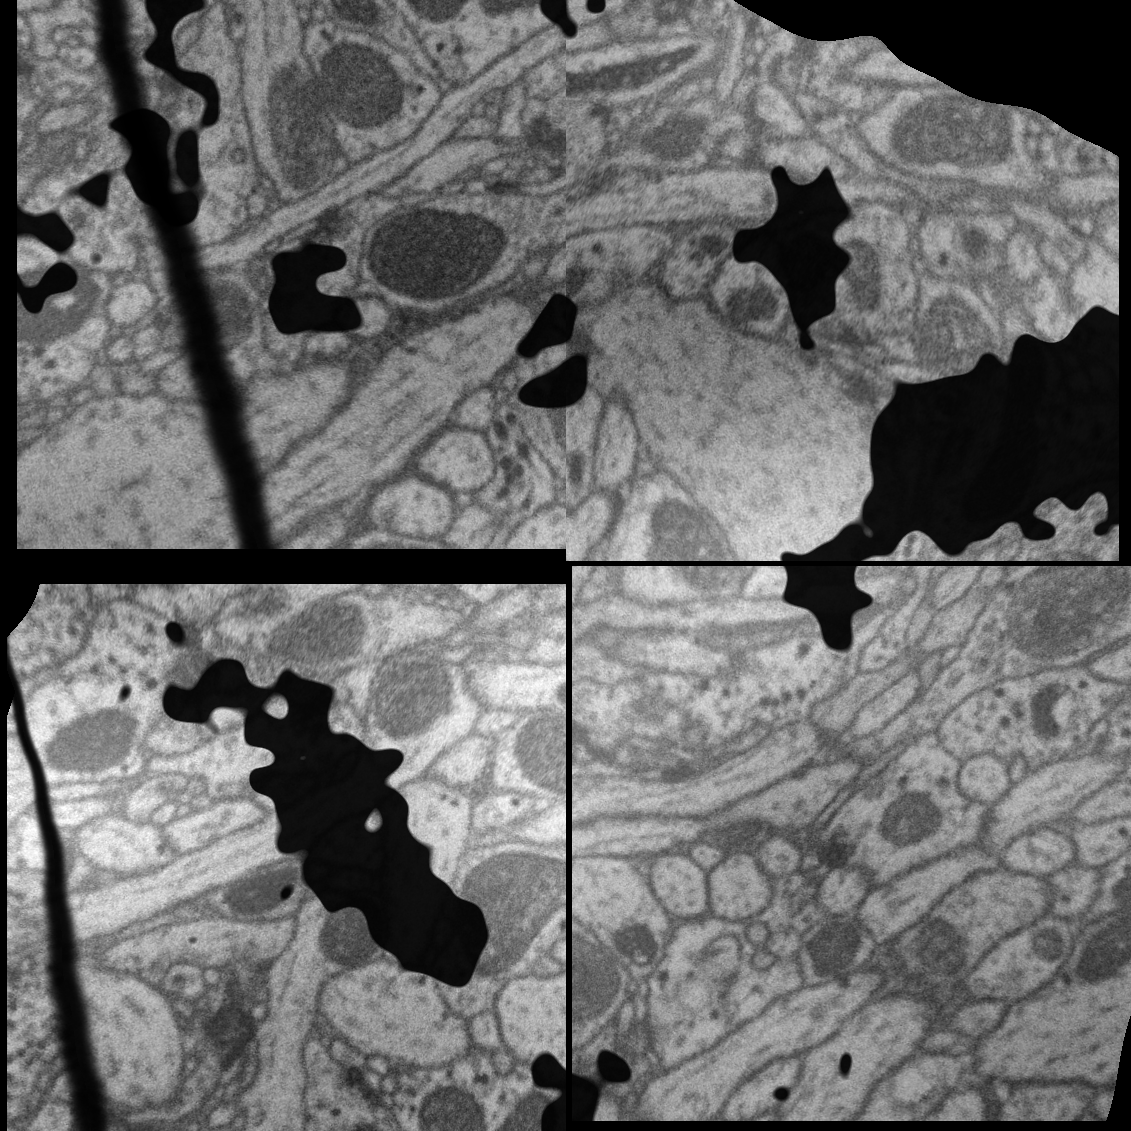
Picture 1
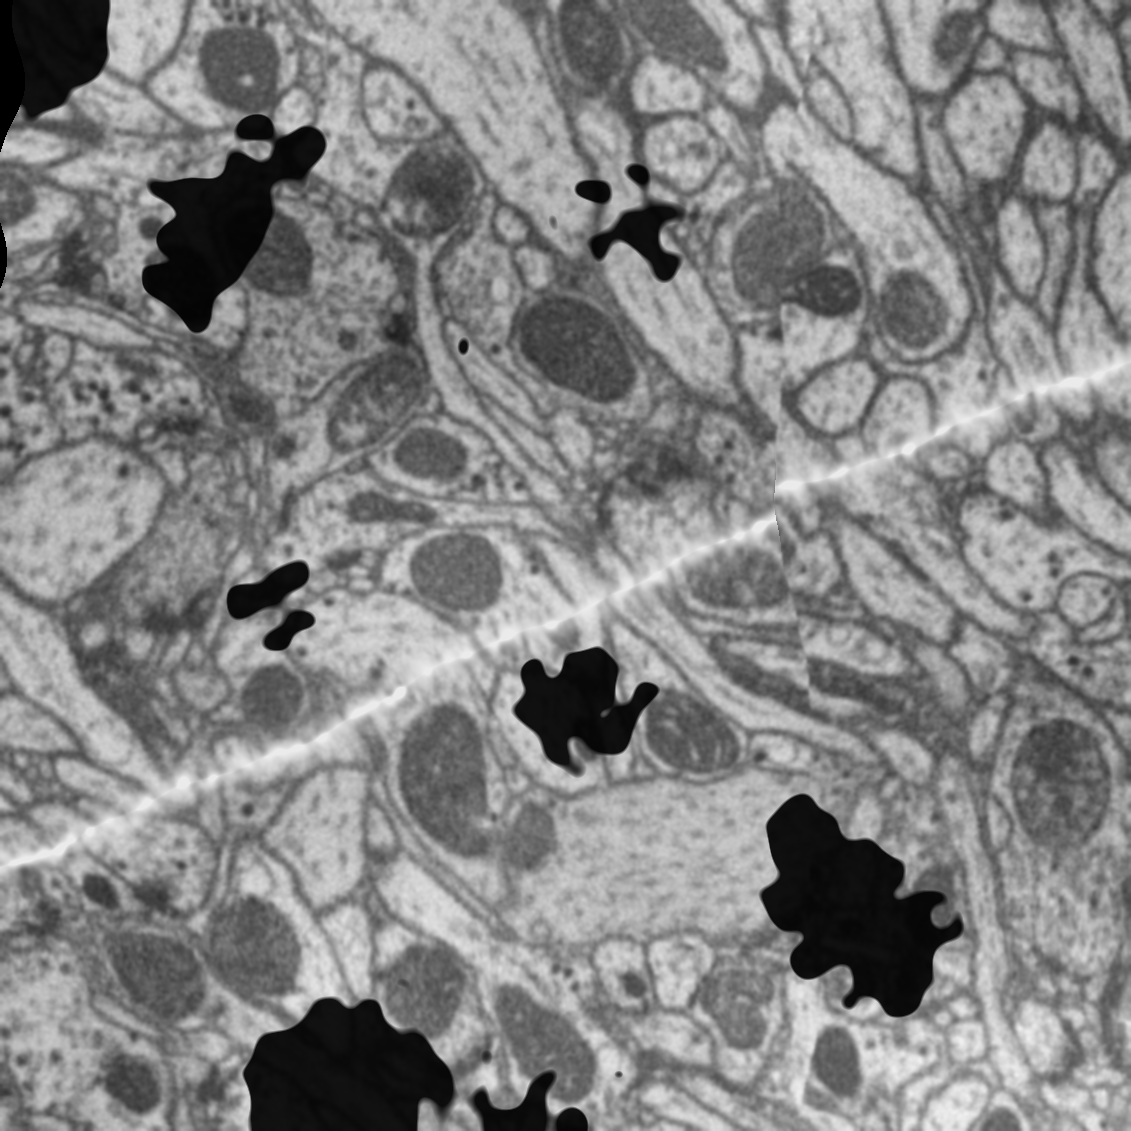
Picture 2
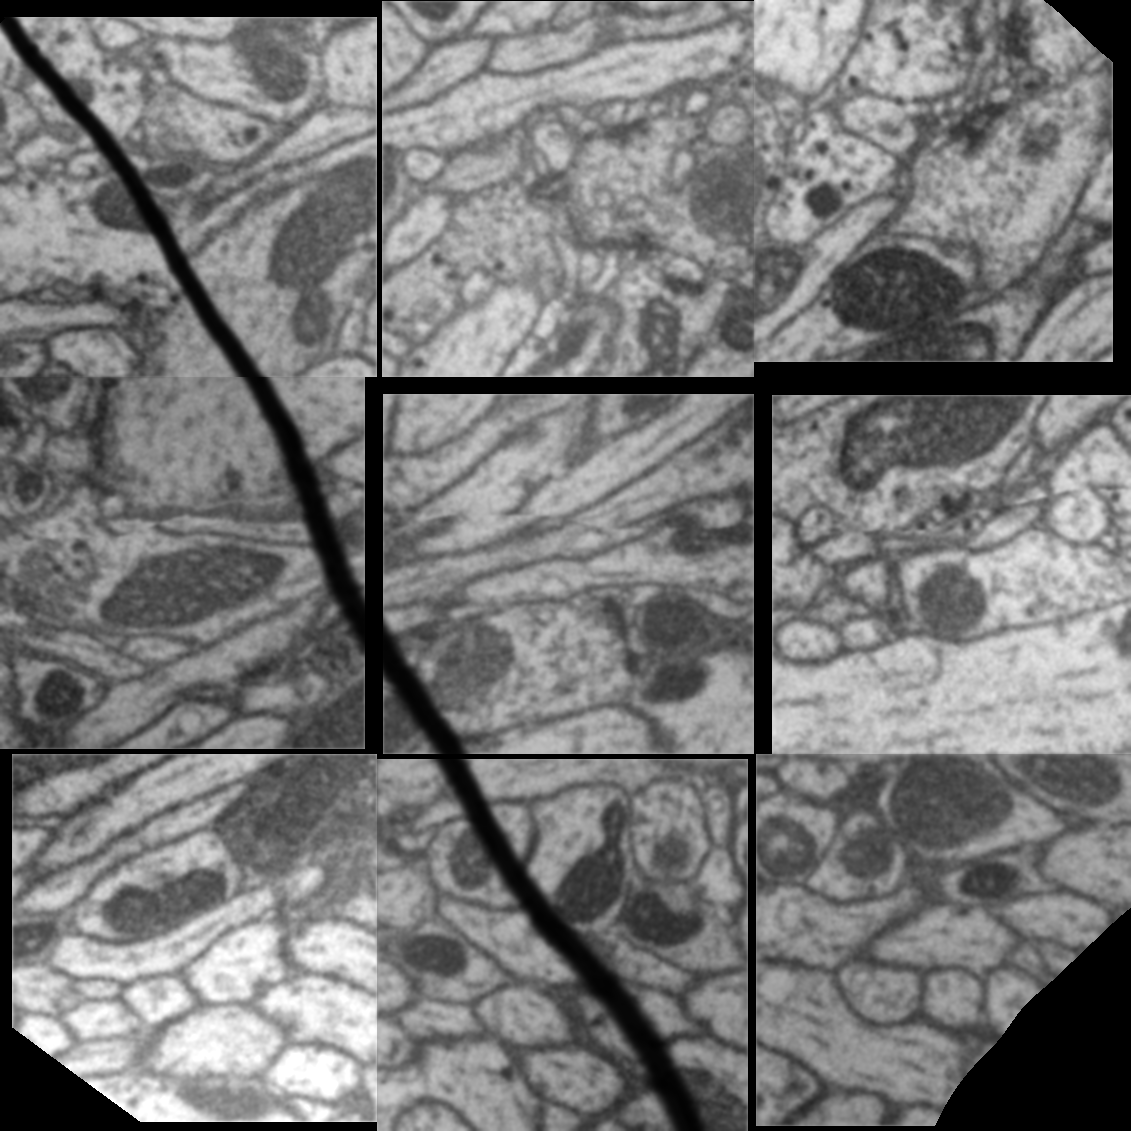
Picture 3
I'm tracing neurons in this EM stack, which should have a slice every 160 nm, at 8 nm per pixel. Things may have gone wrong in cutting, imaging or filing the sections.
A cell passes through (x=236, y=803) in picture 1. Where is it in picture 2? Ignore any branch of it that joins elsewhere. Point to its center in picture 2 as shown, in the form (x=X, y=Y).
(x=77, y=775)

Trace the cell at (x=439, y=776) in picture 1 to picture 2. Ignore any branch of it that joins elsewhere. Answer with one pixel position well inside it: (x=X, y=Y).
(x=350, y=927)

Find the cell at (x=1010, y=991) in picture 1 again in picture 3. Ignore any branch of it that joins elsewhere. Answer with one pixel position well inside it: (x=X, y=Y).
(x=310, y=1070)

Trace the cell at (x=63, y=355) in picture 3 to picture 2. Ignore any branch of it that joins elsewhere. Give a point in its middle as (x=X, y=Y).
(x=679, y=963)

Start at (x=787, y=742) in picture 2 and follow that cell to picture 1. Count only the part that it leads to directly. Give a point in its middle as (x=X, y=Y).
(x=768, y=578)

